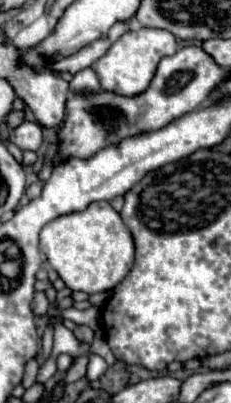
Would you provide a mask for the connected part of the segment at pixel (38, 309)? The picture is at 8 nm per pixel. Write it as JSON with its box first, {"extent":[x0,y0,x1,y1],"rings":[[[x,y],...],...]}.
{"extent":[31,293,49,317],"rings":[[[35,293],[33,297],[33,303],[31,303],[31,309],[33,309],[33,315],[35,317],[45,317],[47,315],[47,309],[49,309],[49,301],[45,297],[45,293]]]}

